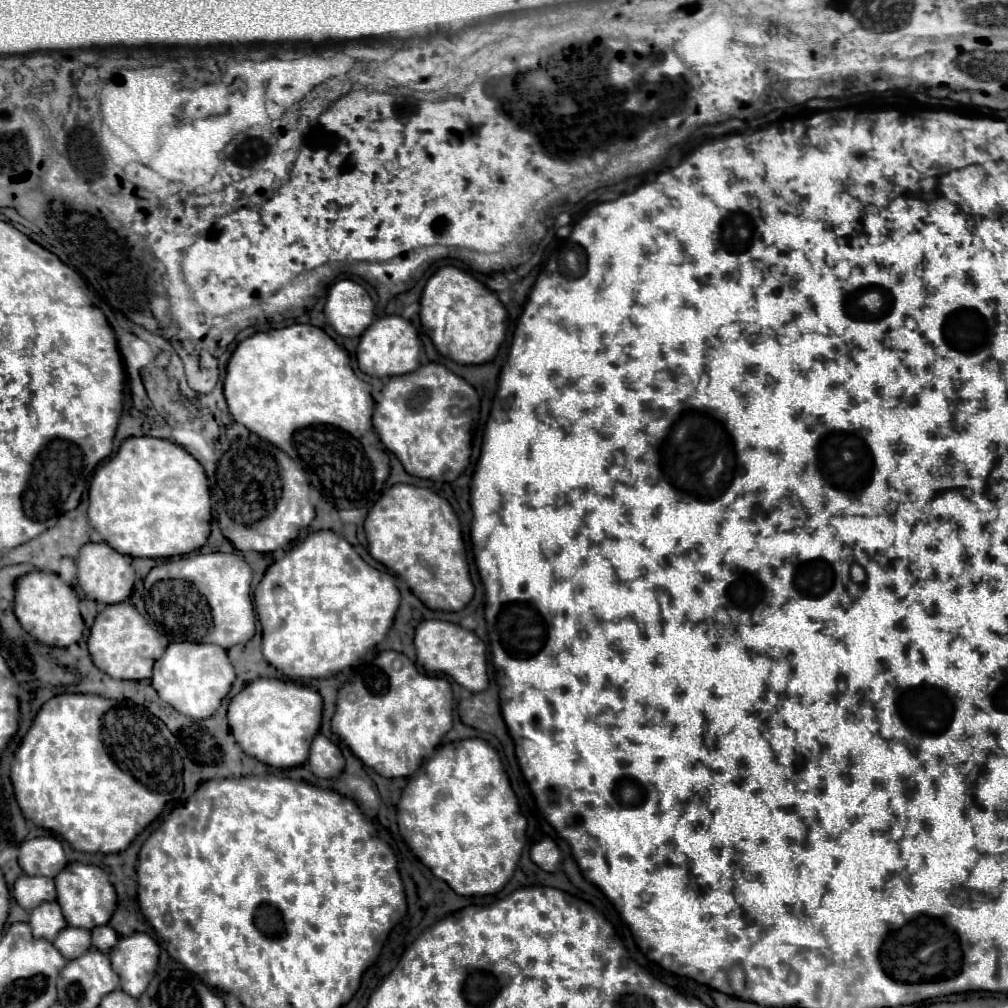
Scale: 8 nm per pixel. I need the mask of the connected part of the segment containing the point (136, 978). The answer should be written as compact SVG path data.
M132 934L118 940L110 952L110 960L114 972L120 976L120 988L126 994L138 998L144 992L148 980L156 974L158 954L160 948L148 934Z

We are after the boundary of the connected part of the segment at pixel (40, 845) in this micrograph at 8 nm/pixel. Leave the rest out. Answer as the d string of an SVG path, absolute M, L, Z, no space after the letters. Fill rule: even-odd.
M44 836L34 840L24 840L20 844L18 864L28 876L54 878L66 866L66 856L60 840Z

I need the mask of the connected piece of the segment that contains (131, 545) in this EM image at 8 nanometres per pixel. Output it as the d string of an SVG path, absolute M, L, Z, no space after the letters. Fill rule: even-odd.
M138 436L138 438L126 438L122 442L122 446L118 448L116 456L112 456L108 462L104 462L90 484L90 506L88 506L88 520L94 526L94 530L102 536L102 540L106 544L112 544L112 548L116 548L116 552L120 554L128 554L128 556L142 556L142 558L172 558L172 556L182 556L188 552L198 550L200 546L204 546L208 534L210 534L210 490L208 490L208 480L204 474L204 468L196 462L196 458L192 454L188 454L182 446L170 442L170 440L162 440L162 438L150 438L150 436Z

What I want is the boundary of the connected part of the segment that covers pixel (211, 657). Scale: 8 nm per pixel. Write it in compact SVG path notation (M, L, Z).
M176 642L170 644L160 660L154 664L152 686L158 696L168 702L174 710L190 718L210 718L222 698L230 692L234 682L234 668L226 656L226 650L216 644L198 644L198 642Z

